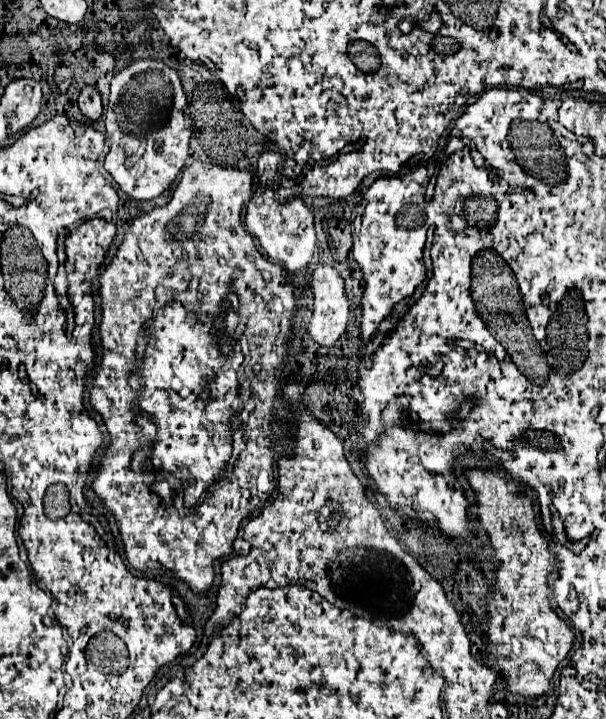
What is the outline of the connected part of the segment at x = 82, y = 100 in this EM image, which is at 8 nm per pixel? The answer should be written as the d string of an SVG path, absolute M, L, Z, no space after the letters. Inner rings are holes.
M84 87L80 97L78 97L78 107L82 111L82 115L86 115L92 121L98 121L102 115L102 101L100 101L100 93L94 87Z

